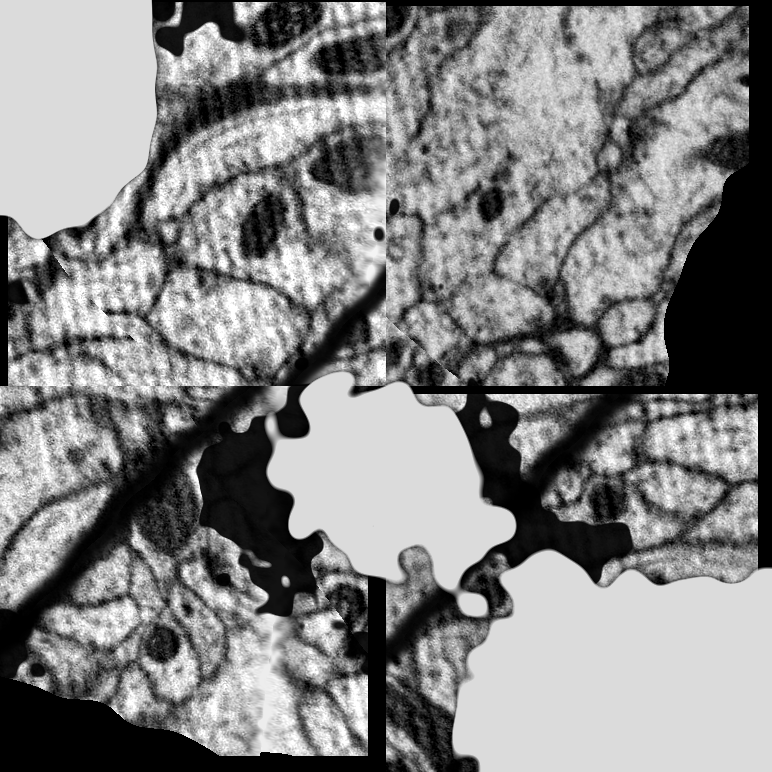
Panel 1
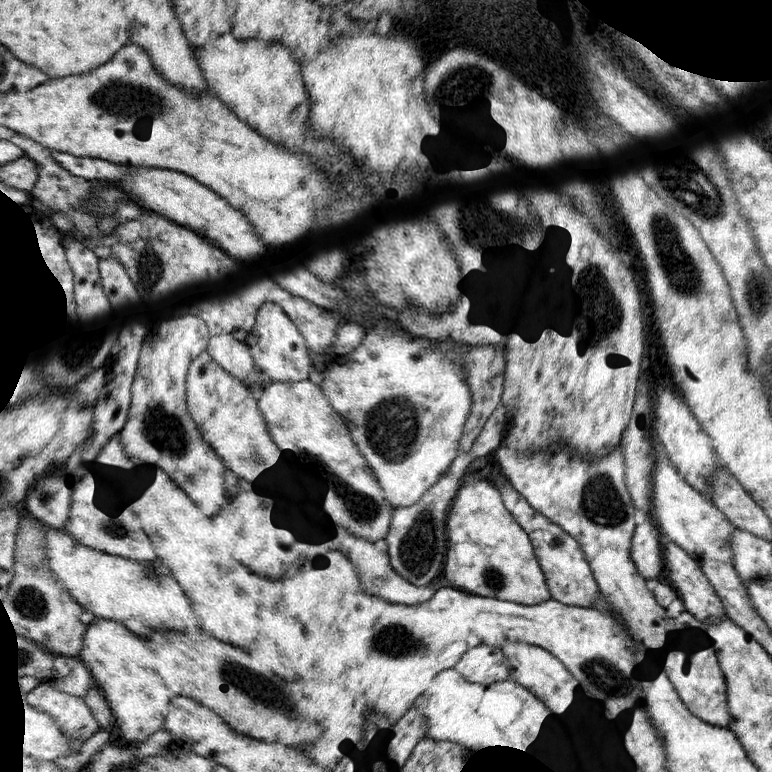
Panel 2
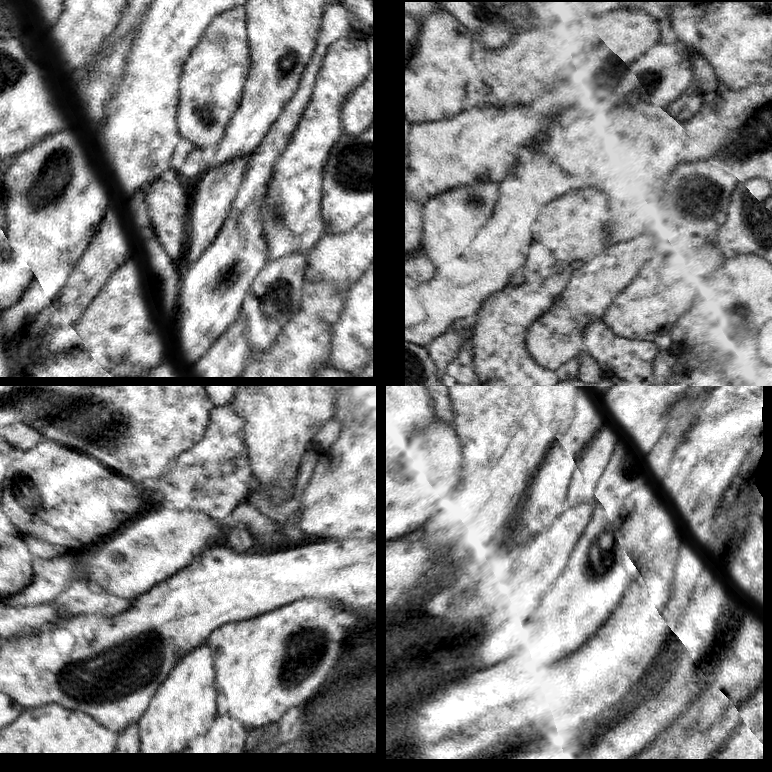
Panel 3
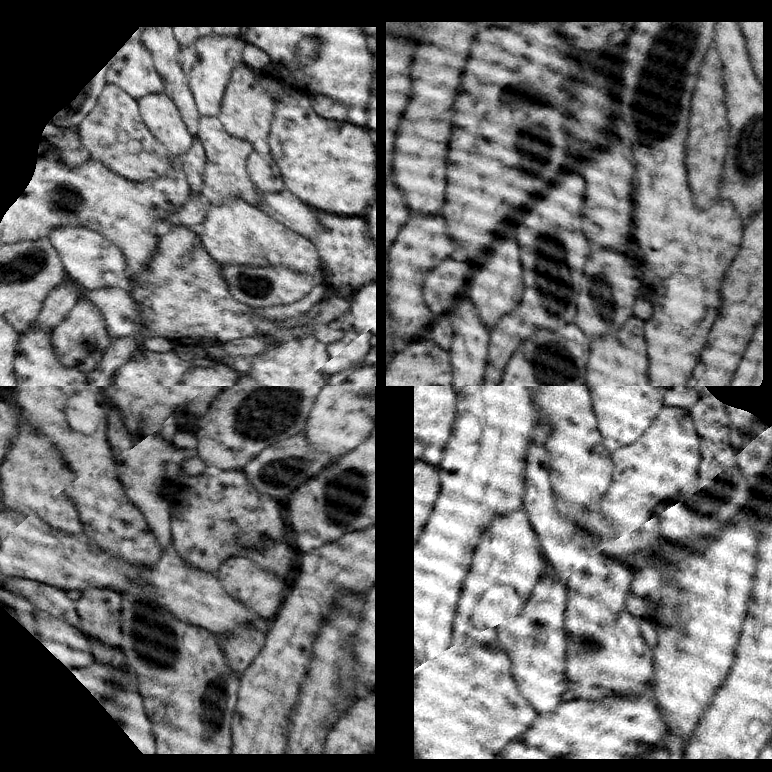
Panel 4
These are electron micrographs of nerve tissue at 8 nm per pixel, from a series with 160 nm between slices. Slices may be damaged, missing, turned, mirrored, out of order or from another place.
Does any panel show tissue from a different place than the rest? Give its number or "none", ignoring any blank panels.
none

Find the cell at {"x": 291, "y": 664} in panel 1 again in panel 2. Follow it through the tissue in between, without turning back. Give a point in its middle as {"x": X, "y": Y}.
{"x": 50, "y": 501}

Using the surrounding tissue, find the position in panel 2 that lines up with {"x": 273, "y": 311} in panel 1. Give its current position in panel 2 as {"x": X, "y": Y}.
{"x": 442, "y": 289}

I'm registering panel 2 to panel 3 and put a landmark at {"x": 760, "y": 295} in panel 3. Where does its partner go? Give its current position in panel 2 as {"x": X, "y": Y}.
{"x": 417, "y": 474}

